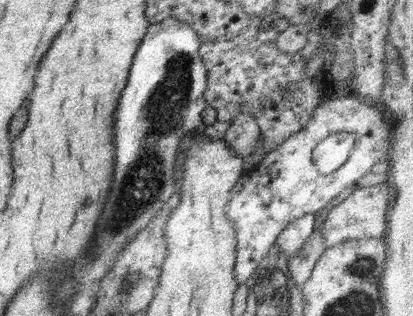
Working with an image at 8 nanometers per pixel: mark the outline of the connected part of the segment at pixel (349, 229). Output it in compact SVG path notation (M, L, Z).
M387 183L366 189L358 187L345 200L333 206L320 231L327 247L344 242L364 242L371 238L382 238L387 229L387 221L383 214L387 211L389 202L393 198L393 192L394 189Z

